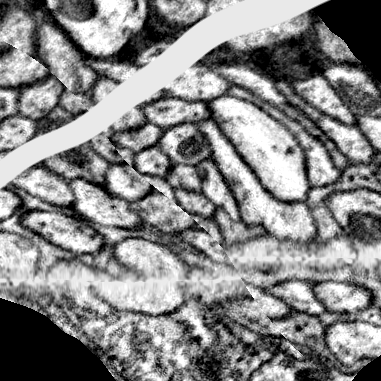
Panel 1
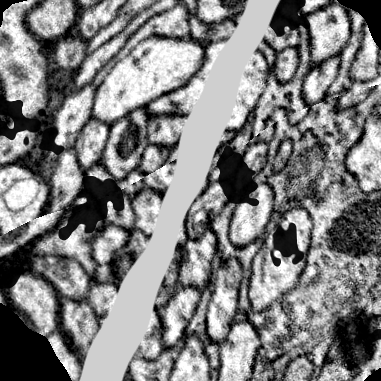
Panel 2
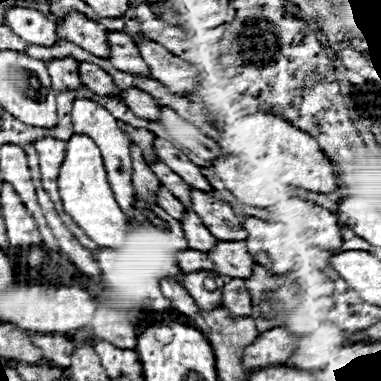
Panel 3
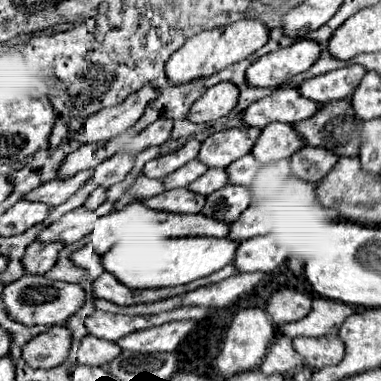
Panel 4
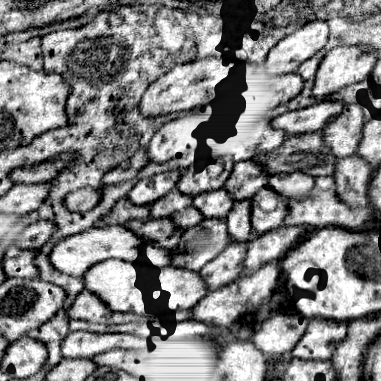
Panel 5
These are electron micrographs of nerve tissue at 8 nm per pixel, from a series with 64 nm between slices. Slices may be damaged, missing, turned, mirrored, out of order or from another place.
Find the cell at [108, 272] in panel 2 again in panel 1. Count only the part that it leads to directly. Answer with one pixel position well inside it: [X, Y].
[70, 155]

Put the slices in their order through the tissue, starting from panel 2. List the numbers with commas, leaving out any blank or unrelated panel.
2, 5, 3, 1, 4

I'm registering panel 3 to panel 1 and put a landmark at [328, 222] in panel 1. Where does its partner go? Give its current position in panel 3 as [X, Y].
[69, 111]

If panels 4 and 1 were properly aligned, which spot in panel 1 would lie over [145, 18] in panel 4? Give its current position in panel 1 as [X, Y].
[145, 356]

